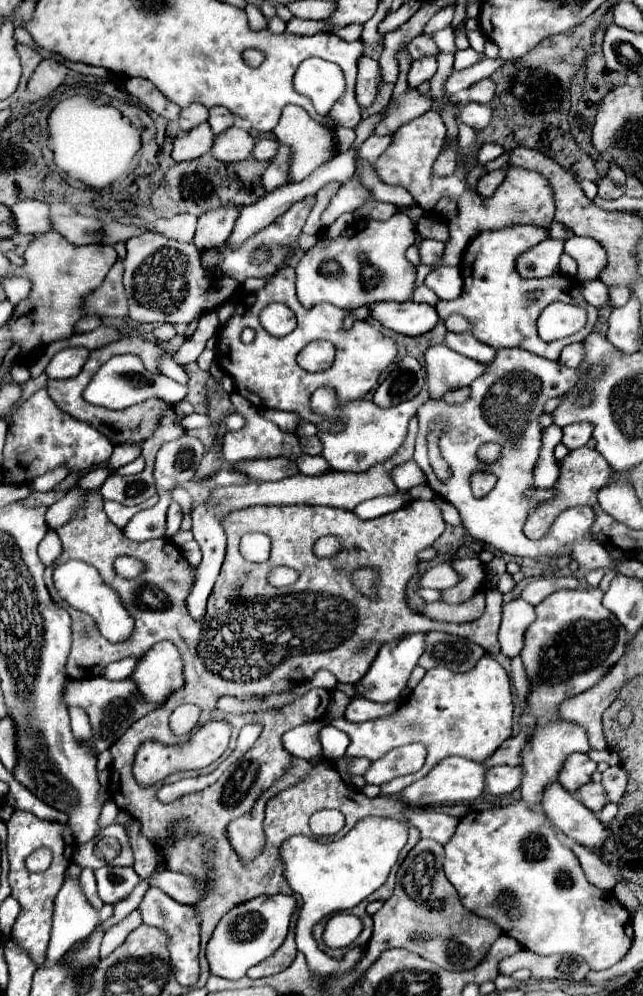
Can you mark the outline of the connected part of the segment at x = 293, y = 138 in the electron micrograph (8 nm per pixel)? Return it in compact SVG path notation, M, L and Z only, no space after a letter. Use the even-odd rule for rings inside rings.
M287 106L281 114L279 124L275 126L273 134L277 136L279 144L285 144L291 148L291 166L289 166L289 182L301 182L305 180L315 168L321 164L333 160L339 150L337 150L337 134L333 130L327 130L319 126L303 108L299 106Z

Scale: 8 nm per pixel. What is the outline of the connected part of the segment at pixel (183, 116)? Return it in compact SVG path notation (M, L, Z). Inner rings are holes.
M193 102L193 104L189 104L187 108L183 108L181 110L181 114L179 114L179 126L181 126L181 130L191 130L191 128L195 128L199 122L207 122L207 108L203 106L203 104L197 104L197 102Z

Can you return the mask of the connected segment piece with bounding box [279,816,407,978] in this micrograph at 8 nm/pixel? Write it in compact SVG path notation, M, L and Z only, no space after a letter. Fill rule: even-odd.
M369 816L359 820L343 838L335 842L317 842L309 836L293 836L279 848L279 858L285 866L283 876L291 890L303 900L295 926L299 952L307 956L309 970L315 978L329 978L347 972L365 948L351 948L343 958L331 958L319 950L313 938L313 926L323 917L351 909L385 884L389 870L397 862L401 848L407 844L407 824L393 818Z

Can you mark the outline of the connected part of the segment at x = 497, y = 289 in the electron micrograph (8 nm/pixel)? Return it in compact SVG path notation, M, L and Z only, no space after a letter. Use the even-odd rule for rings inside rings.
M507 226L499 230L483 230L479 232L467 246L463 260L461 260L461 274L463 276L463 294L457 300L451 302L439 302L435 306L437 314L441 320L449 318L453 312L463 314L471 322L471 332L477 340L489 344L491 348L523 348L527 352L533 352L537 356L543 356L547 360L557 360L561 350L573 342L581 342L587 338L587 334L593 330L595 320L597 320L597 308L587 306L583 296L579 294L577 286L579 282L575 278L559 276L559 278L541 278L541 280L523 280L515 272L515 258L529 250L531 246L539 244L541 240L547 238L547 230L537 228L537 226ZM531 290L541 290L543 296L539 300L525 300L525 294ZM551 302L565 302L565 304L575 304L587 310L587 324L583 330L577 334L555 340L555 342L543 342L537 336L537 318L543 312L545 306Z

